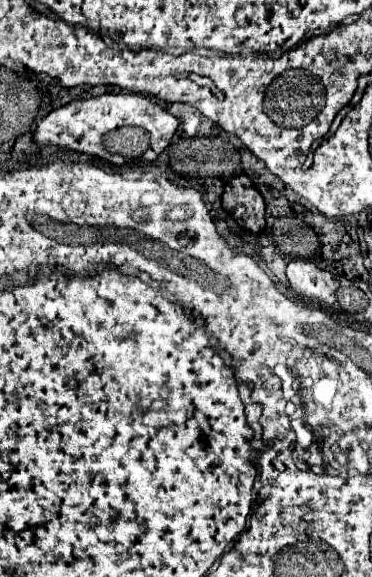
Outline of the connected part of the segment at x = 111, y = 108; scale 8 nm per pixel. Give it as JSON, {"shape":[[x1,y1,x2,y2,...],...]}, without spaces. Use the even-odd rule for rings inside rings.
{"shape":[[106,93,100,97,90,97,90,99,76,99,64,107,52,109,48,115,44,115,38,121,32,141,36,145,56,145,56,147,64,147,64,149,81,154,95,155,108,160,115,166,121,166,125,163,125,158,121,155,110,154,103,145,100,145,100,139,104,133,108,133,116,127,146,127,146,131,150,133,150,149,142,155,142,159,154,161,170,145,170,139,174,137,178,123,180,123,180,119,176,119,174,115,170,115,168,111,158,107,148,97,142,97,136,93,126,93,126,95]]}

